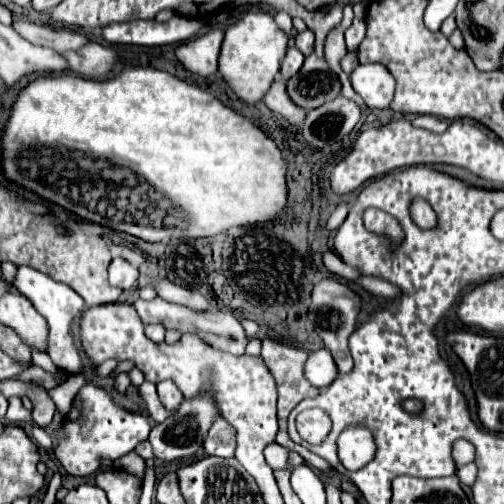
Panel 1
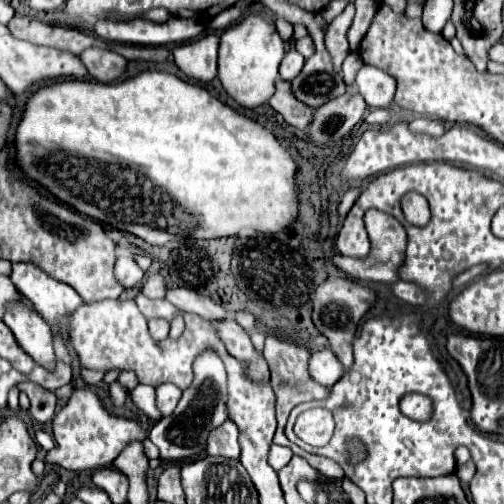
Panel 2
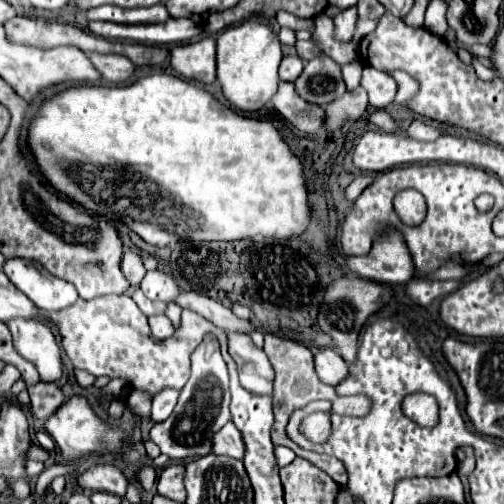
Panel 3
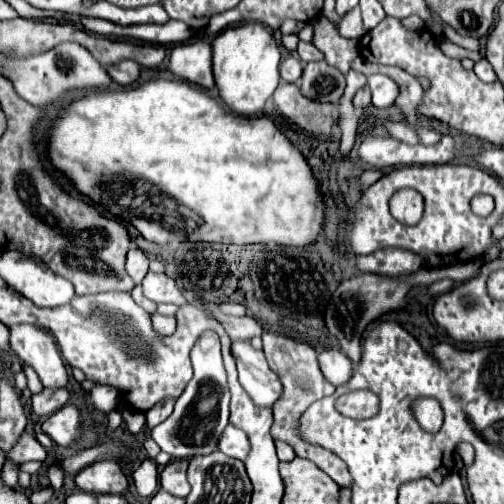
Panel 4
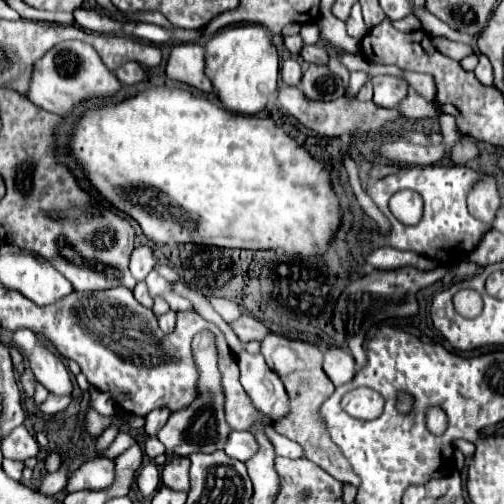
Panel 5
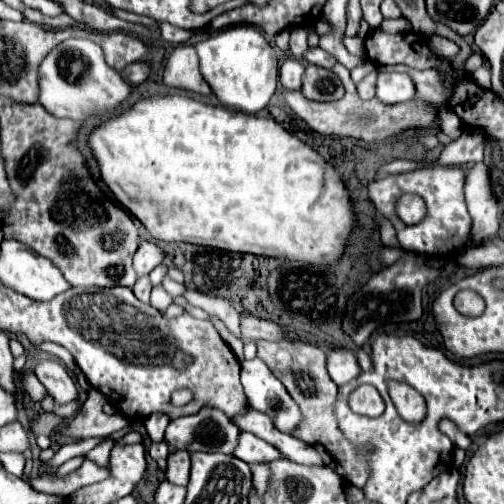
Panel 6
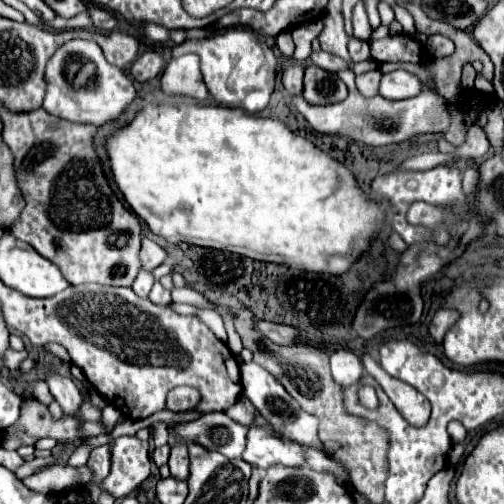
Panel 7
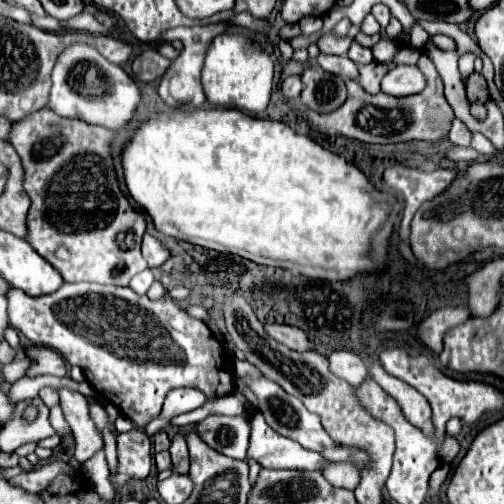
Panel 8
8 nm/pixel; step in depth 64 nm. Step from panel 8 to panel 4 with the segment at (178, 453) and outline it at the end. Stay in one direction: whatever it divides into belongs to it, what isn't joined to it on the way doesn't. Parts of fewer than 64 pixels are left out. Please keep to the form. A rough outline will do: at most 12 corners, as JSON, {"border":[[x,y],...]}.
{"border":[[172,460],[160,474],[162,490],[186,498],[188,460]]}

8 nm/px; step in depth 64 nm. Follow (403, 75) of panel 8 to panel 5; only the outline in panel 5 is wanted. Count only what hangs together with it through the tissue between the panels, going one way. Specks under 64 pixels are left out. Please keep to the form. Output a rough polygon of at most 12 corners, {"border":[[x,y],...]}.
{"border":[[376,76],[374,102],[396,108],[408,94],[398,76]]}

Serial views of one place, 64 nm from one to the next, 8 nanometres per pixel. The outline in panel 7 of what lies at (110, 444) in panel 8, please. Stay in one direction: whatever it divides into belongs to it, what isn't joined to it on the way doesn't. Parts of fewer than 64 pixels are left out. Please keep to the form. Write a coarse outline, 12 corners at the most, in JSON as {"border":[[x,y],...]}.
{"border":[[104,408],[102,420],[106,434],[112,434],[114,424],[120,420],[116,408]]}

